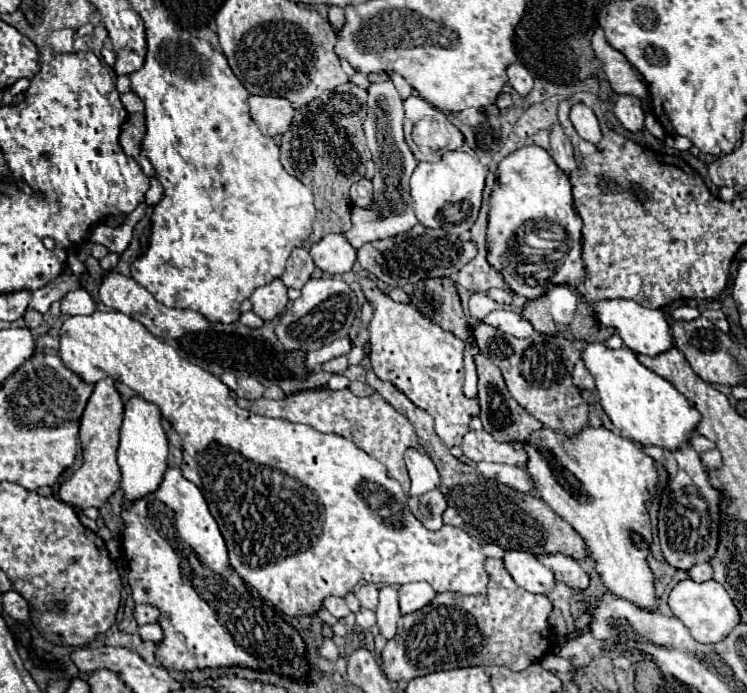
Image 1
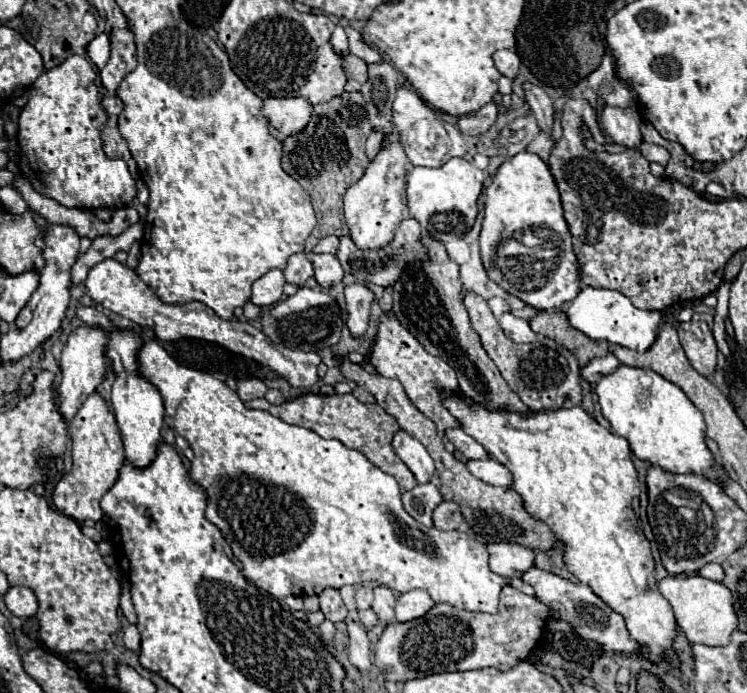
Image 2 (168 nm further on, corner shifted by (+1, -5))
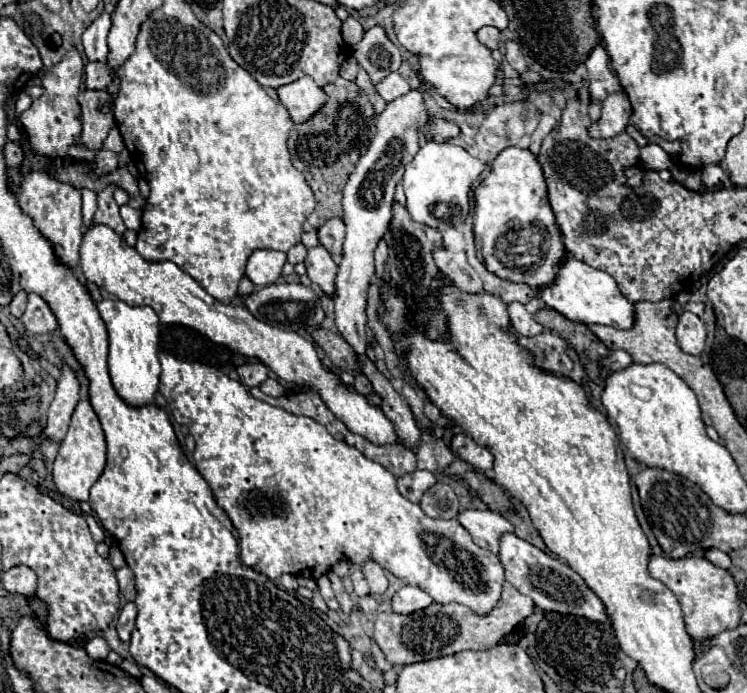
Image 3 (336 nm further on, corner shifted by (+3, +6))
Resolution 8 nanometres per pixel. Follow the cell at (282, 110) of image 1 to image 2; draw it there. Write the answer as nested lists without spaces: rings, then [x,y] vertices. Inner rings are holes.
[[[266,99],[262,105],[262,115],[270,127],[284,135],[294,135],[306,127],[310,121],[312,107],[306,99]]]

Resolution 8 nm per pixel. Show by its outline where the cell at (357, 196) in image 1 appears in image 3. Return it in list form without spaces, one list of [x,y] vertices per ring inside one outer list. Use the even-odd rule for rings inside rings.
[[[410,90],[406,96],[400,96],[386,104],[384,112],[376,118],[376,136],[372,138],[370,148],[364,156],[360,156],[350,180],[344,188],[344,224],[346,224],[346,240],[342,262],[338,266],[336,276],[336,294],[334,294],[335,324],[341,336],[354,348],[358,364],[366,378],[372,382],[374,392],[382,398],[382,412],[388,420],[394,422],[400,442],[408,448],[420,442],[420,428],[412,416],[410,406],[394,390],[390,380],[374,366],[374,362],[366,356],[366,332],[364,332],[364,318],[366,318],[366,290],[374,276],[374,248],[378,240],[386,234],[390,220],[392,220],[392,202],[394,202],[394,188],[404,176],[404,166],[416,156],[420,148],[420,128],[428,122],[428,110],[424,106],[424,98],[420,90]]]

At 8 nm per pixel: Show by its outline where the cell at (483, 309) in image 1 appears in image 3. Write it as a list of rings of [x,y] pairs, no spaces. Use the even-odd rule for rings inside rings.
[[[566,256],[560,262],[554,282],[540,290],[540,298],[548,304],[548,308],[554,308],[574,322],[606,324],[620,330],[628,330],[634,324],[634,304],[620,294],[616,280],[610,274],[576,260],[574,256]]]

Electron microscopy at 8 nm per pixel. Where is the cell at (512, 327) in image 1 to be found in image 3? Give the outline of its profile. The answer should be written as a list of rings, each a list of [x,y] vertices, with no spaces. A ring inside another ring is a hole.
[[[520,302],[508,304],[508,312],[510,312],[512,328],[514,328],[518,334],[522,334],[522,336],[538,336],[538,334],[544,330]]]

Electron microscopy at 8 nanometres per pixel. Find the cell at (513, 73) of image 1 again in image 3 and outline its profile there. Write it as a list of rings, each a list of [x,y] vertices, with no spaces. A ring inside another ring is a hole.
[[[484,26],[484,28],[480,28],[480,30],[476,32],[476,36],[478,36],[478,40],[480,40],[484,46],[488,46],[490,50],[496,50],[498,44],[500,44],[500,30],[498,30],[498,28]]]

